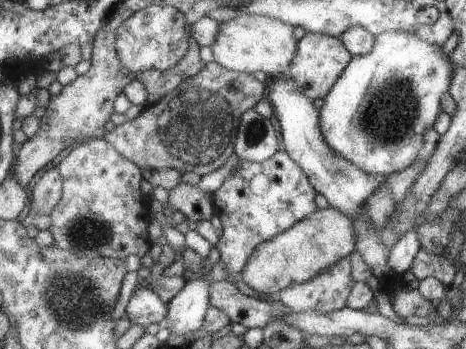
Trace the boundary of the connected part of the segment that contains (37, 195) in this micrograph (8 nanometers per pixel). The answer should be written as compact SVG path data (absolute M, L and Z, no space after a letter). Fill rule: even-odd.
M60 168L47 170L38 179L32 190L30 213L33 215L52 215L63 197L63 176Z

